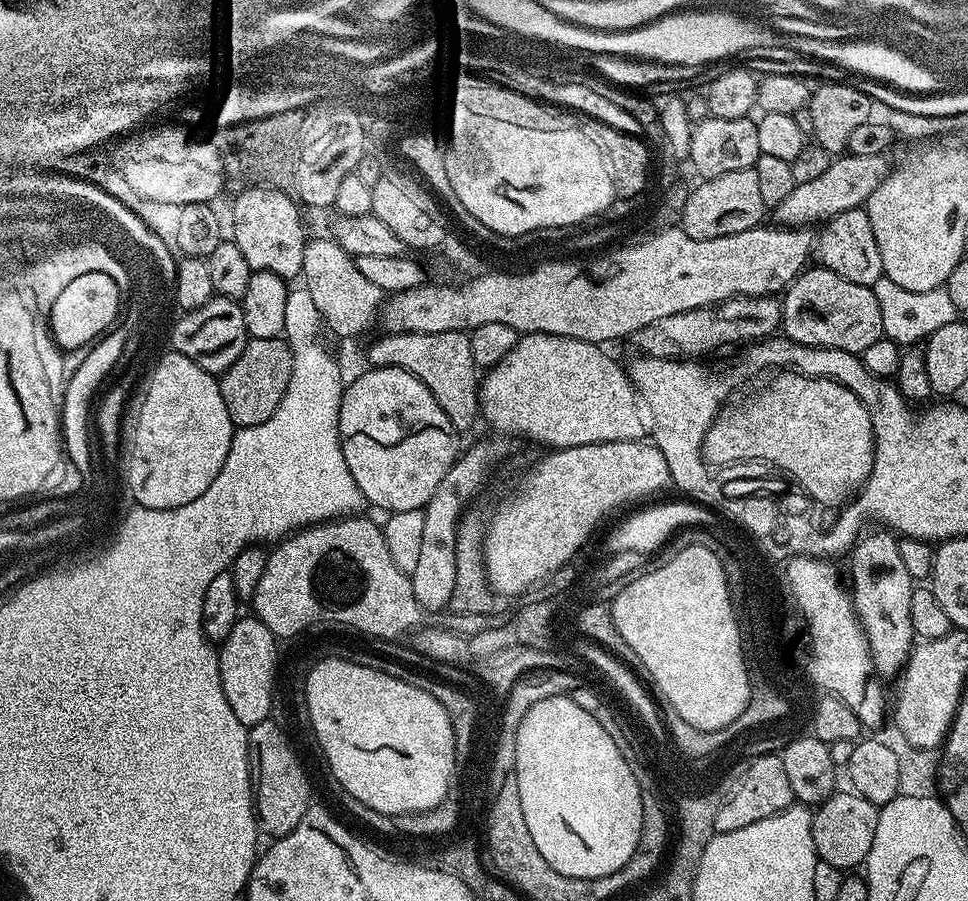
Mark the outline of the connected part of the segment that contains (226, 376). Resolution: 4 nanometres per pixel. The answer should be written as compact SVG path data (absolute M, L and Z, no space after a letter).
M274 338L249 339L242 350L238 362L230 366L219 377L222 390L222 402L226 402L226 410L230 410L230 418L236 428L258 426L278 410L282 402L282 394L286 394L286 386L290 386L292 377L292 352L288 349L288 341Z

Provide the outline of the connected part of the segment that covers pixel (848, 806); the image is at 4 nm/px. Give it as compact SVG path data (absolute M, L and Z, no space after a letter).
M837 790L825 804L815 809L812 817L812 833L814 834L814 850L822 862L830 862L830 866L838 866L842 870L856 870L863 865L870 854L870 846L881 835L881 809L875 804L866 802L857 792Z

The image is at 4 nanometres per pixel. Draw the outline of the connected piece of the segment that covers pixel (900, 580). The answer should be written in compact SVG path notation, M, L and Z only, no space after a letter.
M876 530L861 535L852 545L850 559L852 559L852 584L850 580L850 595L856 605L856 617L868 639L868 649L872 655L872 666L877 677L901 675L902 669L908 663L908 656L914 647L914 633L910 622L910 598L914 582L906 565L902 562L902 554L898 554L898 540L891 531Z

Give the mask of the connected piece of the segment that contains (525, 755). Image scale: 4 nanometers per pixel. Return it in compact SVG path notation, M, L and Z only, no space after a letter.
M547 696L544 700L540 700L534 706L528 708L528 713L522 718L522 722L516 731L514 779L518 786L518 798L522 798L522 815L526 817L526 826L530 829L530 838L534 838L534 846L538 846L538 854L542 854L542 858L546 858L551 871L575 880L601 880L606 878L607 875L622 870L638 850L639 839L642 838L643 834L645 816L642 808L643 791L637 780L637 773L628 763L624 754L618 754L610 747L606 742L604 732L597 730L594 722L590 722L590 718L584 717L569 700L563 700L561 696Z

